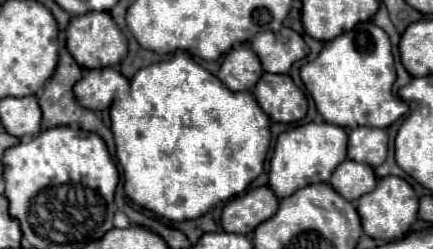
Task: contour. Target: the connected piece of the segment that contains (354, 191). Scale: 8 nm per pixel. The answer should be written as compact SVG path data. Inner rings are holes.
M346 159L332 173L330 185L346 201L356 201L364 193L370 193L376 187L376 175L374 175L374 169L370 165Z

